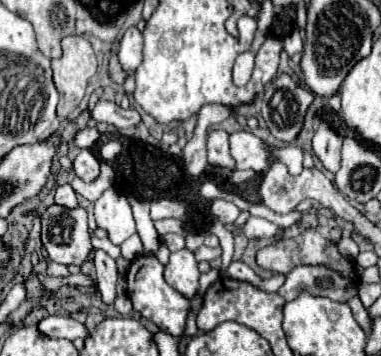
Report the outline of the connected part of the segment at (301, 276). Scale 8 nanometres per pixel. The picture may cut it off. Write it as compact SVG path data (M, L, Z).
M297 266L285 276L285 284L279 288L279 296L287 302L295 300L299 292L309 292L313 296L323 296L339 302L347 302L357 294L355 282L341 278L337 272L325 266Z

